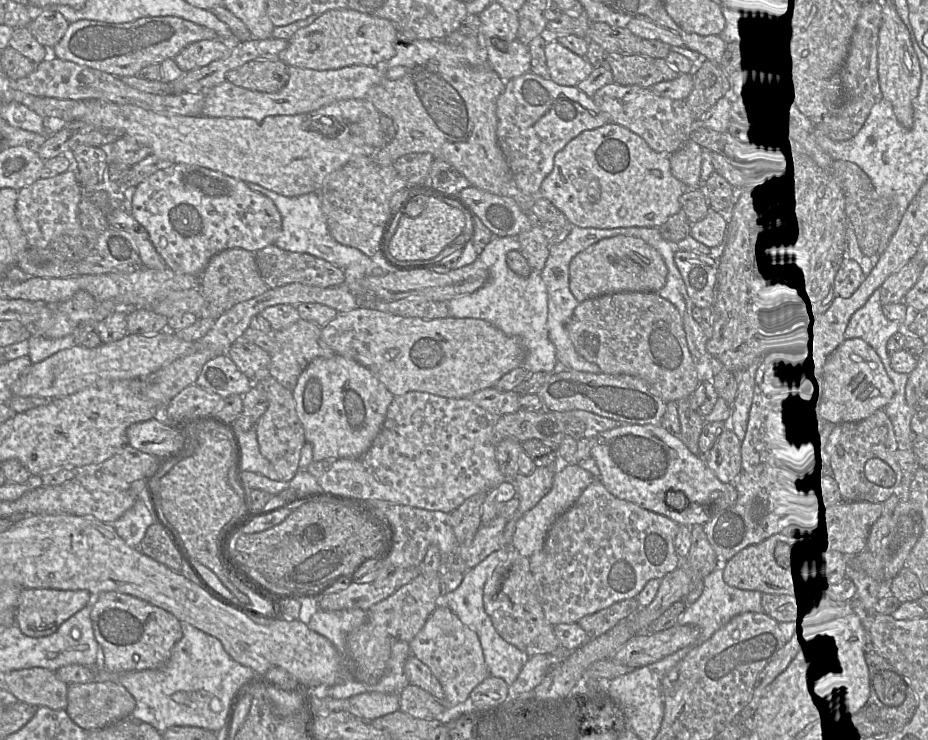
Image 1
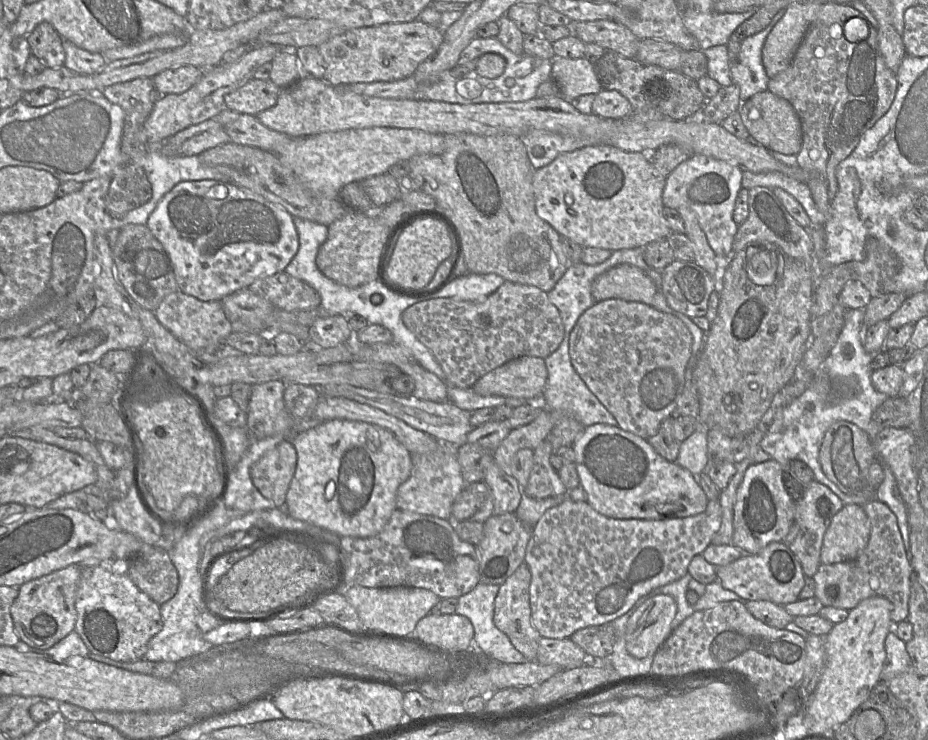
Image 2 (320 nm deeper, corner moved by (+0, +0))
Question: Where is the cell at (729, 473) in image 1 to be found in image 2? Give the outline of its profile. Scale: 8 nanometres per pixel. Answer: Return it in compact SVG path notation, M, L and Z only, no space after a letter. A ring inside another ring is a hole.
M568 496L558 505L548 509L538 520L532 529L529 542L527 544L525 560L531 572L530 582L530 608L533 626L543 638L564 639L582 628L602 625L613 622L624 615L634 603L643 595L652 590L664 586L668 583L682 578L688 573L688 566L694 556L704 552L711 544L712 538L719 530L722 521L722 508L720 501L709 500L706 509L697 515L685 518L671 518L663 520L649 519L615 519L606 517L594 510L587 501L574 501Z

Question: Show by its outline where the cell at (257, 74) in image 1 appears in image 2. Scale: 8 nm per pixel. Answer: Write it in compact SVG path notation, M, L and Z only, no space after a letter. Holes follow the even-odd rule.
M250 79L237 90L225 96L226 108L257 116L260 112L276 105L281 88L270 79Z

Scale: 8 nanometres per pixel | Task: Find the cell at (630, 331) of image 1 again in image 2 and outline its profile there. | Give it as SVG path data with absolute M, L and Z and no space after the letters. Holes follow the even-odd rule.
M609 299L595 303L585 310L577 320L569 336L569 356L571 364L588 389L598 398L604 407L614 416L618 427L643 439L655 435L663 420L671 417L677 407L685 385L685 371L691 357L692 335L687 326L676 316L661 312L652 305L629 302L621 299Z

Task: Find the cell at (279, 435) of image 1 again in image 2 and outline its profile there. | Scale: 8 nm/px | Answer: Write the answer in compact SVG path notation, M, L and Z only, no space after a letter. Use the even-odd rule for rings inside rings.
M286 438L250 467L253 485L278 508L284 508L289 485L297 466L297 452Z

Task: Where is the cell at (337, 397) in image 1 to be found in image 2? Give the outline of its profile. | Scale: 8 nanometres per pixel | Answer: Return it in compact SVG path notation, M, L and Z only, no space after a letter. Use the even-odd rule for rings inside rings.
M332 419L296 435L290 435L297 452L297 466L289 485L284 509L301 520L338 536L369 538L379 534L397 509L398 487L411 474L412 460L408 450L388 430L365 422Z

